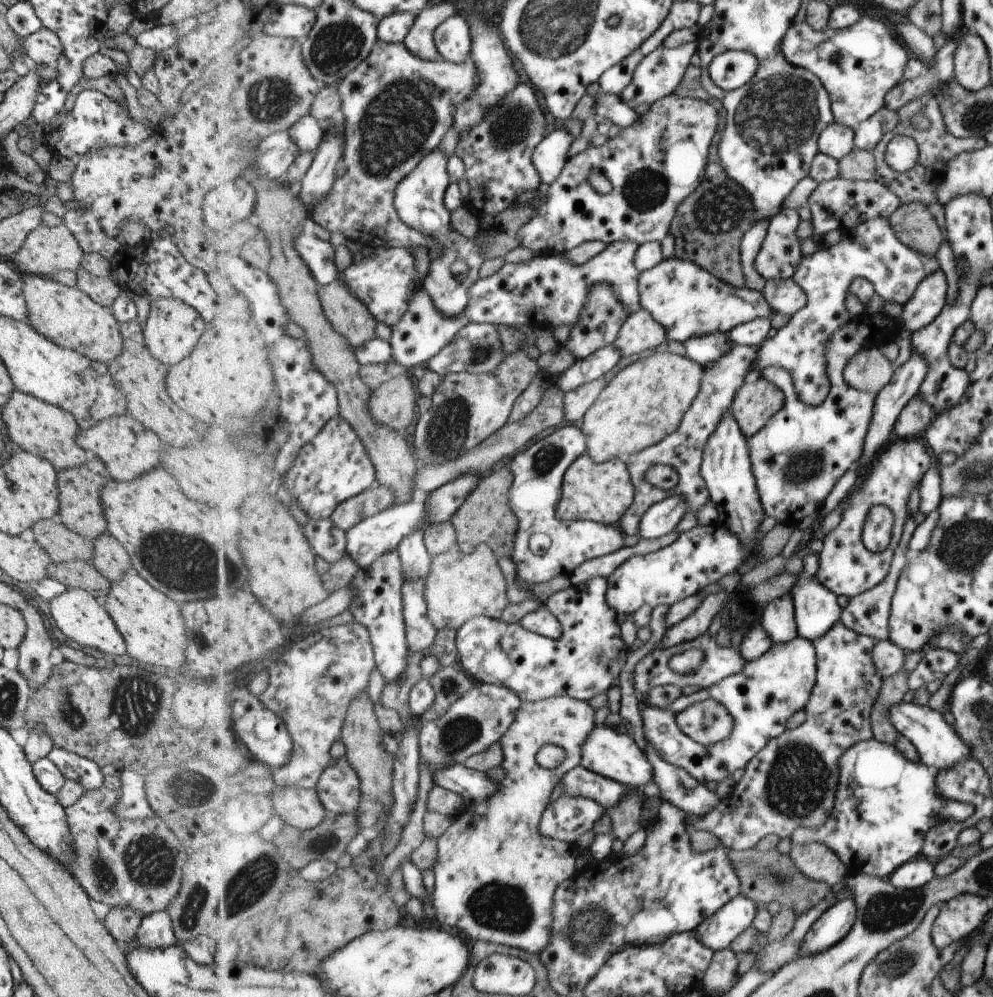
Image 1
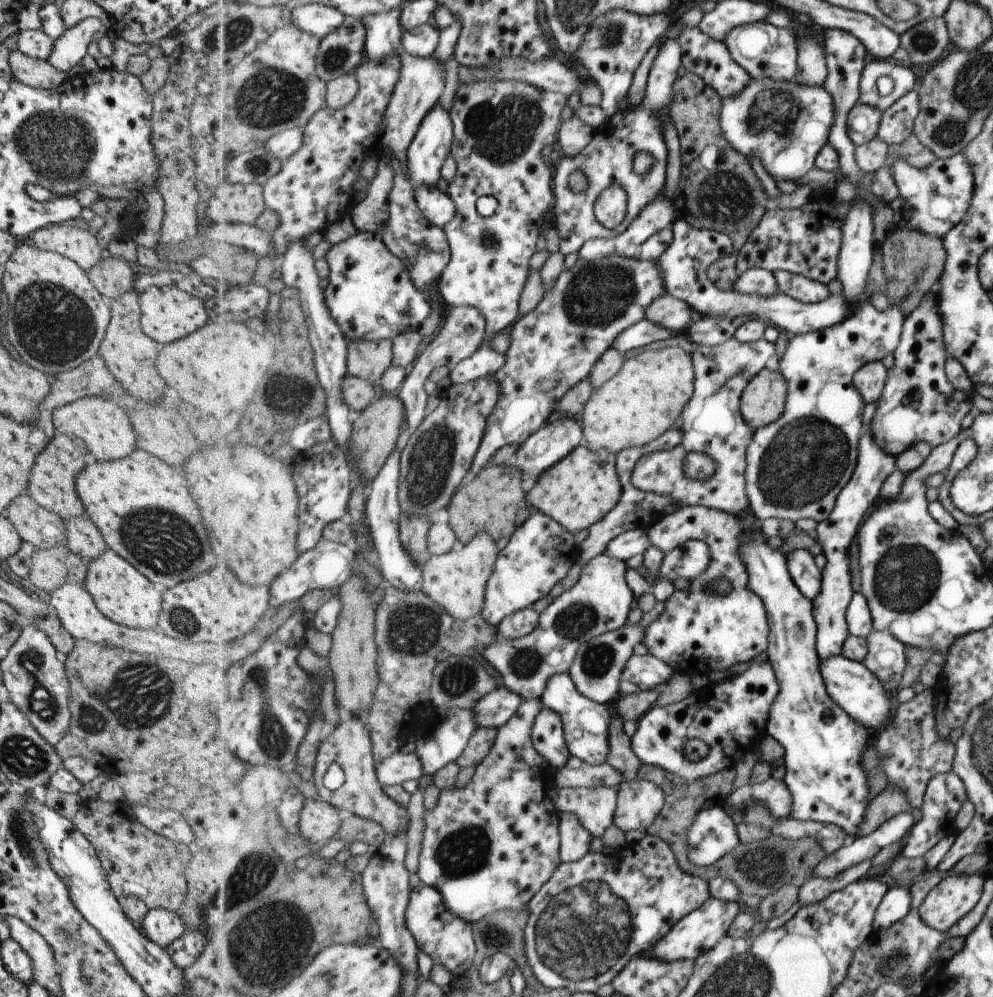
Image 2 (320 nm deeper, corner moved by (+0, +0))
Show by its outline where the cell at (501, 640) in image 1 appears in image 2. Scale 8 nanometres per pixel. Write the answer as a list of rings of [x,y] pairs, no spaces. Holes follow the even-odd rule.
[[[604,553],[586,564],[582,564],[582,566],[579,582],[570,590],[563,592],[545,612],[540,614],[540,627],[536,631],[521,639],[497,639],[491,646],[485,648],[482,655],[495,668],[503,685],[513,692],[519,693],[526,700],[543,698],[553,676],[569,672],[576,660],[577,652],[580,651],[585,642],[589,642],[595,636],[620,630],[627,625],[629,612],[633,610],[633,600],[637,600],[627,581],[628,564],[625,561],[614,559],[611,554]]]

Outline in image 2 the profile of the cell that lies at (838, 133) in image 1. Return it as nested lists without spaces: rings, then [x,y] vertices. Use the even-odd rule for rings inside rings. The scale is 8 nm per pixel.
[[[861,104],[851,110],[847,120],[849,137],[856,146],[865,145],[874,140],[881,125],[881,110]]]

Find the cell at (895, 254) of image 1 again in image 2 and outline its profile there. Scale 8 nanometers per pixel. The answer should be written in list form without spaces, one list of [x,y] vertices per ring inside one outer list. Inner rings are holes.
[[[734,337],[719,347],[701,345],[697,348],[692,354],[696,366],[696,392],[677,424],[683,430],[684,442],[673,450],[646,455],[633,471],[633,484],[647,493],[671,496],[682,508],[703,505],[734,515],[750,508],[746,468],[748,448],[755,438],[756,430],[741,412],[742,396],[749,384],[765,368],[773,365],[775,357],[775,344],[764,339],[743,344]],[[692,452],[703,452],[716,460],[717,472],[713,478],[693,480],[685,472],[685,458]]]

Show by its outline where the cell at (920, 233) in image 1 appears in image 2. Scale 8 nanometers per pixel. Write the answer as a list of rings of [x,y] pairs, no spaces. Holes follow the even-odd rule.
[[[900,225],[894,227],[893,231],[895,232],[887,234],[879,244],[881,263],[888,281],[888,290],[884,295],[888,301],[899,303],[907,317],[919,307],[921,300],[925,300],[925,296],[934,287],[933,282],[939,278],[947,254],[943,252],[944,246],[941,246],[941,240],[935,236],[918,232],[916,229],[902,228]]]

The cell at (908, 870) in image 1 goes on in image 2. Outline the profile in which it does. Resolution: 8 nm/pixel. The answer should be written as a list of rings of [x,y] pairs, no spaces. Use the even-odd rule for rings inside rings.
[[[889,886],[888,892],[885,892],[884,899],[881,900],[880,908],[876,911],[874,931],[881,928],[887,930],[894,923],[904,919],[912,906],[911,902],[912,894],[909,893],[909,887]]]

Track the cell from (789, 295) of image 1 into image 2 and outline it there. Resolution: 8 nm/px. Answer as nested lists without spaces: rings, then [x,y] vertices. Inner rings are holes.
[[[783,270],[775,272],[774,276],[780,292],[803,303],[821,303],[831,297],[827,284],[807,276]]]

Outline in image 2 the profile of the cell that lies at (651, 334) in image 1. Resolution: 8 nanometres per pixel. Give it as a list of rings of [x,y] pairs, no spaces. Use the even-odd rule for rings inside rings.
[[[666,294],[649,306],[645,319],[667,328],[669,332],[679,334],[685,333],[693,324],[696,314],[685,300]]]

